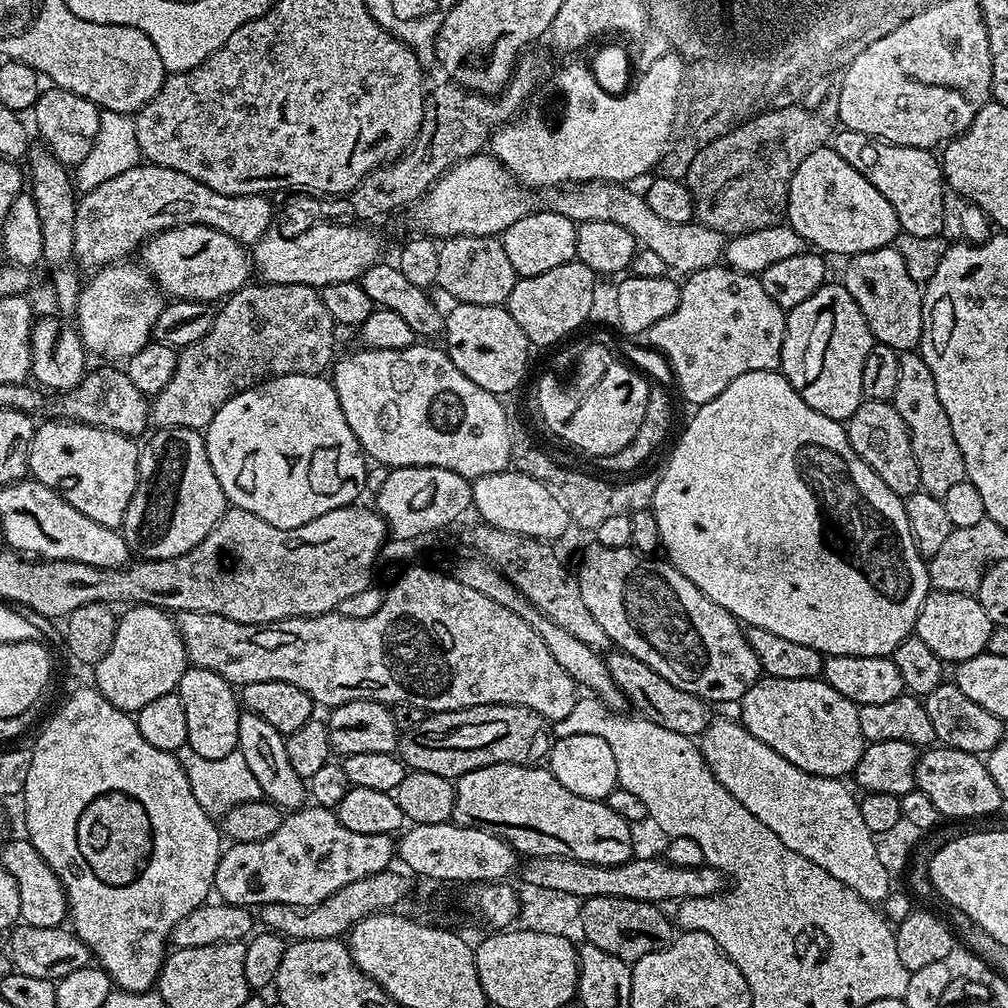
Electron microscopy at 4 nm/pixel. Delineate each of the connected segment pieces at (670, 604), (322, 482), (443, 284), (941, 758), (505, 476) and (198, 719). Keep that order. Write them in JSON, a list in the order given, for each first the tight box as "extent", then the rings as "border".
[{"extent":[575,542,761,702],"border":[[[597,542],[590,544],[580,560],[580,572],[575,573],[576,581],[582,590],[582,602],[586,602],[586,610],[590,610],[597,629],[603,635],[605,632],[619,651],[648,664],[679,690],[689,691],[707,702],[738,702],[746,690],[761,679],[758,654],[754,654],[741,621],[718,606],[718,602],[706,598],[706,594],[667,559],[649,558],[631,546],[608,548]]]},{"extent":[203,372,369,528],"border":[[[297,372],[292,376],[273,376],[259,384],[255,388],[247,388],[236,396],[231,396],[223,406],[214,414],[214,418],[208,423],[203,433],[206,454],[210,458],[210,466],[214,470],[214,478],[218,478],[218,486],[222,486],[224,497],[229,505],[241,508],[266,522],[270,526],[279,528],[297,528],[306,526],[314,518],[322,518],[322,514],[330,514],[330,510],[345,508],[348,504],[355,504],[364,492],[364,483],[369,465],[366,463],[363,448],[360,447],[358,438],[354,438],[354,430],[350,430],[350,422],[346,422],[346,414],[342,414],[342,406],[338,402],[336,388],[331,379],[319,376],[303,376]]]},{"extent":[436,236,518,305],"border":[[[449,236],[439,245],[439,251],[436,284],[446,295],[453,296],[453,301],[461,304],[507,305],[510,290],[514,290],[518,277],[514,266],[510,266],[503,239],[495,236]]]},{"extent":[916,746,1002,817],"border":[[[932,746],[921,751],[916,764],[916,787],[938,806],[941,817],[988,816],[1002,807],[1000,791],[990,776],[987,763],[977,753],[947,746]]]},{"extent":[471,470,570,542],"border":[[[515,470],[495,472],[489,476],[479,476],[471,481],[471,486],[472,508],[480,511],[479,519],[493,528],[533,536],[535,540],[545,542],[556,542],[570,528],[568,511],[560,497],[551,488],[526,474]]]},{"extent":[178,666,241,758],"border":[[[189,666],[182,674],[178,694],[182,698],[182,707],[186,709],[187,747],[194,750],[194,754],[202,754],[202,758],[226,758],[226,754],[237,751],[240,742],[240,714],[241,705],[238,703],[238,692],[229,684],[222,674],[214,674],[214,670]]]}]

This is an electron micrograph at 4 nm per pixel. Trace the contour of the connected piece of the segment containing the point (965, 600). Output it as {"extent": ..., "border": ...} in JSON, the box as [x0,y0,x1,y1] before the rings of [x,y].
{"extent":[914,591,994,666],"border":[[[929,591],[920,607],[914,635],[922,638],[938,658],[955,666],[963,660],[980,656],[987,649],[994,625],[992,619],[982,610],[979,599],[966,592]]]}

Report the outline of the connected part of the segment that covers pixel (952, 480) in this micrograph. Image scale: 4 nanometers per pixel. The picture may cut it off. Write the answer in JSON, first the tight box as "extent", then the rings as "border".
{"extent":[890,351,966,497],"border":[[[919,351],[900,353],[898,387],[894,389],[890,403],[896,407],[898,414],[902,414],[902,422],[906,422],[910,446],[918,462],[921,489],[926,494],[944,497],[957,482],[966,479],[964,459],[962,450],[958,450],[954,430],[950,427],[950,418],[946,418],[946,410],[942,406],[942,401],[938,399],[938,386],[934,386],[934,374],[930,374],[930,366],[926,366]]]}

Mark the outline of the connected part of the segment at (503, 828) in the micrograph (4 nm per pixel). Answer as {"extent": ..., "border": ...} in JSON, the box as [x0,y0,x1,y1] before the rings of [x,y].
{"extent":[452,764,633,866],"border":[[[495,764],[461,776],[455,781],[455,785],[456,801],[452,820],[461,824],[464,829],[486,830],[502,838],[510,847],[515,848],[517,853],[525,857],[565,856],[571,860],[598,866],[618,866],[633,859],[630,846],[631,824],[627,820],[618,818],[618,814],[614,814],[614,810],[610,810],[610,806],[605,801],[582,798],[566,790],[566,786],[562,786],[562,782],[558,782],[558,778],[554,778],[547,767]]]}

